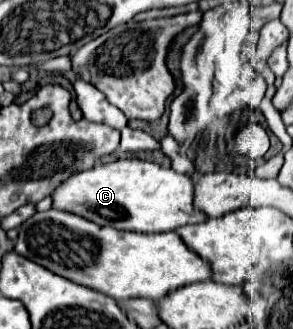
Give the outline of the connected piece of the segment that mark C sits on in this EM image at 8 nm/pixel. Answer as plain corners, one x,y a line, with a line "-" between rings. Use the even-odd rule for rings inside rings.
119,159
75,173
55,187
51,199
53,209
69,211
97,225
109,225
121,231
163,233
207,219
193,207
193,181
189,177
141,159

